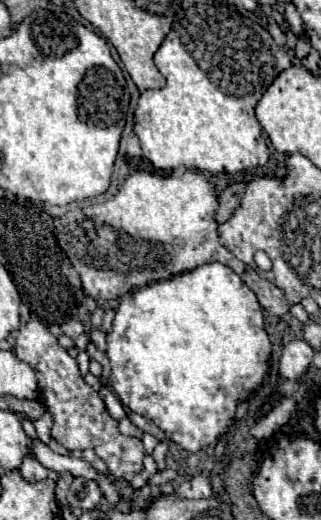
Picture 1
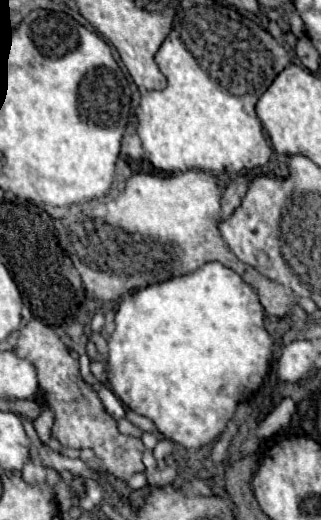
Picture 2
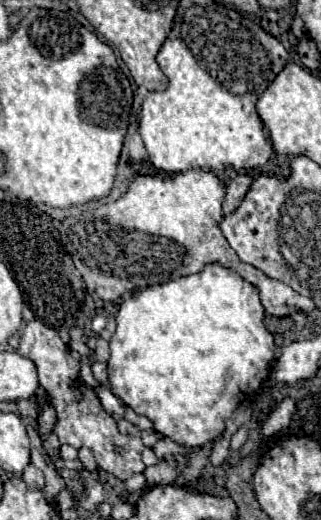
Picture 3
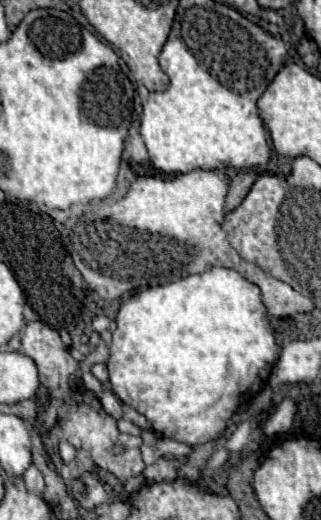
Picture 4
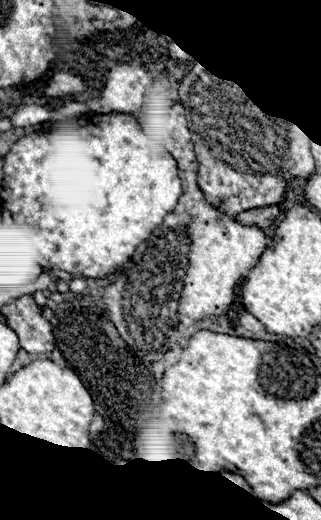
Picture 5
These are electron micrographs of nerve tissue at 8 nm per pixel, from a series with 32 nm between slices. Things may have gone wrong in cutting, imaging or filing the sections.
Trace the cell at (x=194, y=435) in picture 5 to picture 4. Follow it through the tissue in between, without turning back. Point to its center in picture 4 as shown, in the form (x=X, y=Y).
(x=64, y=104)

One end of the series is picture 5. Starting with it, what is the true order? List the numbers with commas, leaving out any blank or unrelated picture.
5, 4, 3, 2, 1

